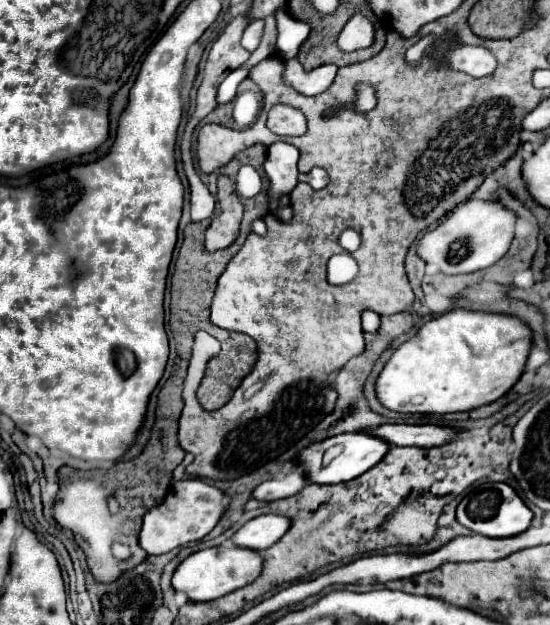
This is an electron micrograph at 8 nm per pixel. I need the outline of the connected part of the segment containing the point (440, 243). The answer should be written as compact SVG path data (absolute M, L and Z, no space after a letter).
M471 199L459 205L441 225L417 241L417 257L433 263L445 275L463 275L495 265L509 249L515 235L515 215L495 201Z

